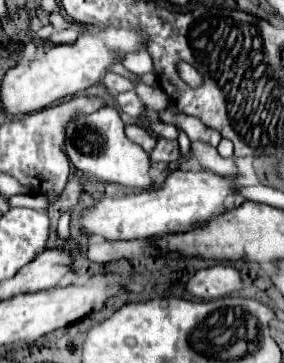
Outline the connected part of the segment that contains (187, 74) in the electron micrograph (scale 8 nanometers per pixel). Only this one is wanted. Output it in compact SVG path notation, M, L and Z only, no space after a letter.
M181 62L181 64L177 66L177 70L179 70L179 76L181 76L187 84L191 84L193 88L197 88L197 86L201 84L201 80L203 80L203 76L201 76L195 68L191 68L189 64L183 64L183 62Z

